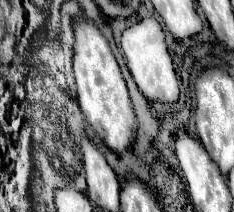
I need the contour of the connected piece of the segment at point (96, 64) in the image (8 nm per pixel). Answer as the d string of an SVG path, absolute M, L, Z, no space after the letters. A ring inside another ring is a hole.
M79 20L73 30L75 30L73 68L77 82L77 104L89 126L103 140L103 144L115 154L121 154L133 144L137 132L137 120L129 100L127 84L123 80L123 74L119 70L119 64L111 52L107 38L99 32L99 28L87 20Z

